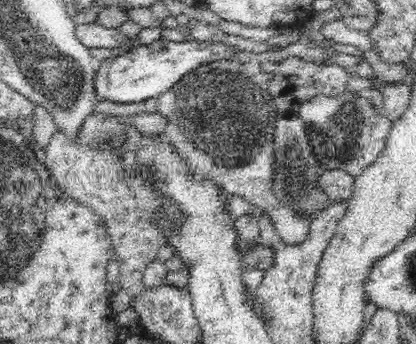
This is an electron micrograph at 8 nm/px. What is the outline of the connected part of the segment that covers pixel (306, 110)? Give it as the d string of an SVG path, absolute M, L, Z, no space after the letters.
M346 91L342 96L309 98L299 108L299 115L317 160L328 170L344 170L354 178L373 166L383 154L392 126L384 113L376 110L369 96L362 92Z

